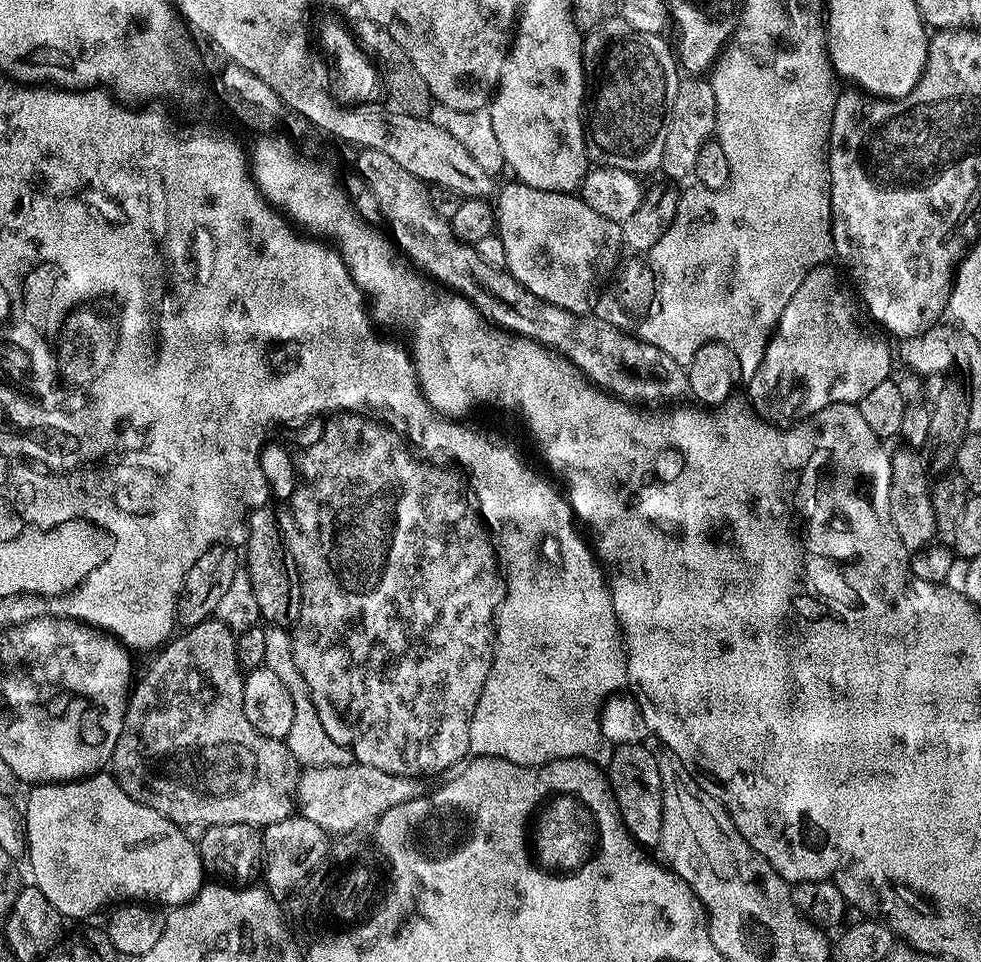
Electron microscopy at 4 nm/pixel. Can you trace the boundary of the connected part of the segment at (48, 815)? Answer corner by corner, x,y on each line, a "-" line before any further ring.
107,771
64,784
38,784
31,791
28,801
22,804
26,864
32,867
34,887
42,890
46,902
58,910
60,917
80,920
94,915
107,904
144,902
147,896
152,902
161,900
160,904
169,909
178,908
189,904
204,887
206,873
193,837
191,840
181,825
170,822
170,818
158,814
158,810
150,810
150,806
130,798
130,794
118,786
116,777

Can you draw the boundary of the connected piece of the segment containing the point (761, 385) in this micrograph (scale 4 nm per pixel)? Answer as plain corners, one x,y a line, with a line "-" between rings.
817,266
805,271
772,330
772,337
768,340
760,365
747,381
747,403
761,420
769,424
788,426
793,422
807,420
809,416
826,410
832,404
859,405
860,400
870,390
874,390
874,386
882,386
882,382
886,382
893,375
894,352
893,349
892,352
888,349
889,341
879,340
874,333
867,332
860,325
860,320
856,317
857,305
841,273
828,267

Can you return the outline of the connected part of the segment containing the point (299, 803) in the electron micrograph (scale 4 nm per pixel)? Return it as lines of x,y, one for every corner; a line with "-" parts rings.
350,763
342,766
326,766
325,768
305,767
296,777
294,789
294,804
299,815
310,818
310,822
318,822
322,830
329,834
355,833
355,828
367,829
373,822
379,820
386,810
404,804
405,801
421,795
421,781
410,776
390,776
372,766

